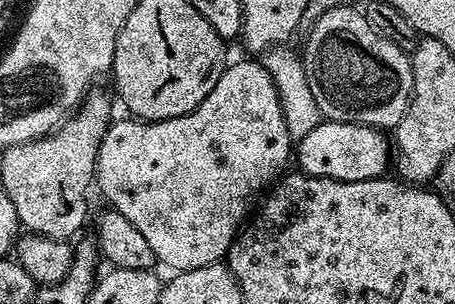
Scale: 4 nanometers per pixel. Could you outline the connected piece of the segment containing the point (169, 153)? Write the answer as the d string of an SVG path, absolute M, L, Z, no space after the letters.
M250 60L254 61L227 64L216 87L188 115L163 121L115 120L100 143L94 168L96 189L106 196L109 208L124 215L148 239L155 258L170 271L208 267L222 261L260 194L287 168L286 160L291 160L292 138L284 123L276 83L272 83L272 75L268 75L261 60Z

